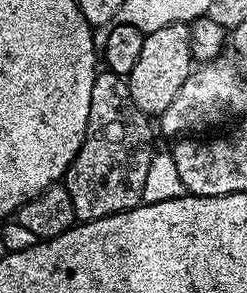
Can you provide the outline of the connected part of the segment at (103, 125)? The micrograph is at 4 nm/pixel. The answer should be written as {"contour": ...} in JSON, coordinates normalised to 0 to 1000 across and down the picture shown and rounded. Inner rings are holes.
{"contour":[[[393,246],[381,297],[364,311],[364,392],[348,420],[348,461],[316,529],[263,584],[251,628],[300,693],[312,758],[429,747],[466,727],[506,727],[583,683],[583,642],[607,584],[607,543],[623,427],[603,399],[526,338],[526,297],[474,249]]]}

